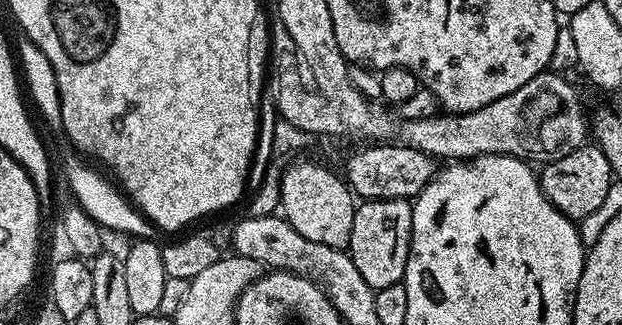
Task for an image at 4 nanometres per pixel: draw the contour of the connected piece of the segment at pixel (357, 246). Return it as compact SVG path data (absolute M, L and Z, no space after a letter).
M406 198L394 200L364 200L357 205L354 212L354 228L350 228L350 240L347 244L348 255L354 260L354 265L362 275L362 280L370 284L372 290L390 288L390 284L403 282L408 253L412 243L412 202Z

